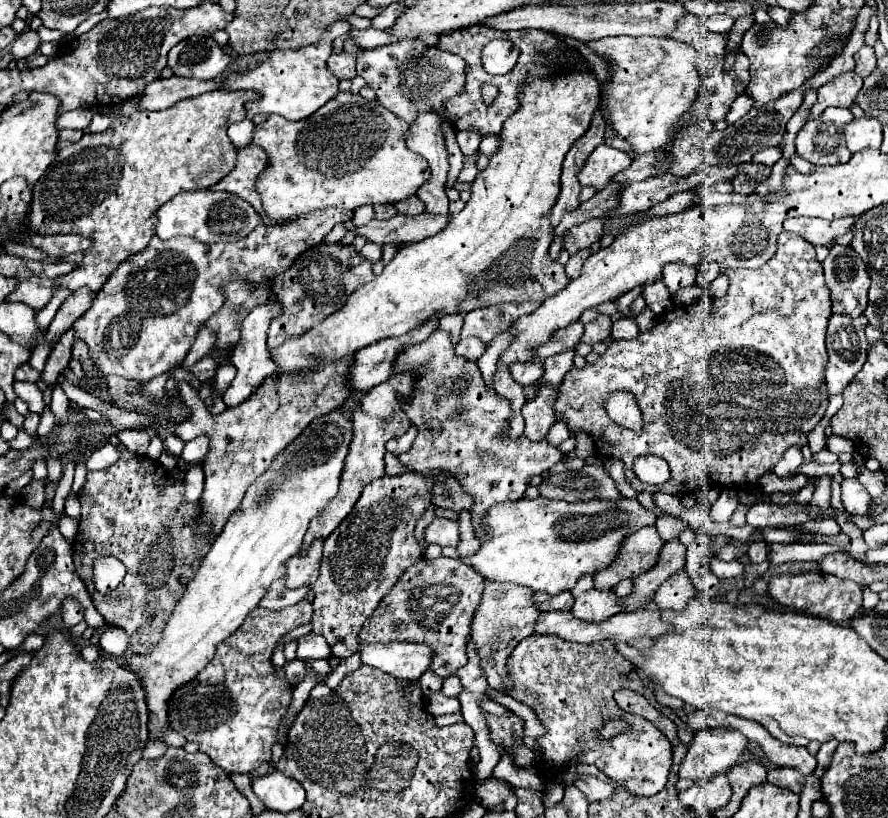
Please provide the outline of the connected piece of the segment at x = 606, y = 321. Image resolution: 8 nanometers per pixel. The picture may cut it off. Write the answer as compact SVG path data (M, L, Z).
M600 316L598 320L586 324L586 330L584 330L584 336L580 342L600 342L600 340L606 340L610 336L610 328L612 328L612 320L610 316Z

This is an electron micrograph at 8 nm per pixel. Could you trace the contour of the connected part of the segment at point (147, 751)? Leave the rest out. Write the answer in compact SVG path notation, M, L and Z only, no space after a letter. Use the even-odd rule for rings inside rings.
M150 740L143 750L142 758L158 759L165 754L167 749L168 747L163 742Z

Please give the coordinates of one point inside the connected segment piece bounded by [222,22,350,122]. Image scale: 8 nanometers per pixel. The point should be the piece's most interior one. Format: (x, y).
(294, 84)

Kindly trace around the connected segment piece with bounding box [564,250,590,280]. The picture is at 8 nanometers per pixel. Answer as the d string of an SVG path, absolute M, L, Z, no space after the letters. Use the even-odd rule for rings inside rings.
M580 250L578 254L572 254L572 256L570 256L568 264L564 266L564 270L566 270L566 276L568 276L568 280L574 280L574 278L578 278L578 276L580 276L582 264L584 264L584 260L586 260L588 256L590 256L590 252L588 252L588 250Z

